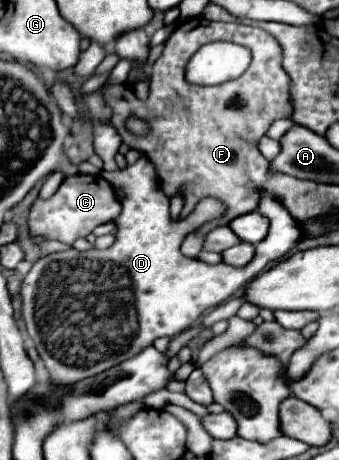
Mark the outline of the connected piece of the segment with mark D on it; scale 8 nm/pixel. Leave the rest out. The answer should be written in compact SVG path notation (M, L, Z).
M140 156L136 164L126 166L120 172L102 172L102 176L114 186L124 190L122 212L116 222L116 242L106 250L88 250L76 252L74 248L66 252L56 252L42 256L32 264L32 270L22 282L22 316L28 328L30 338L46 364L52 382L72 384L86 376L94 376L112 368L114 364L136 356L142 348L150 346L154 338L176 336L182 330L190 328L204 310L218 306L220 302L234 296L248 280L268 268L270 262L280 260L288 250L292 250L302 238L298 222L286 212L286 208L264 192L258 211L270 220L270 230L265 239L255 245L254 260L246 268L232 268L230 264L206 264L180 254L180 244L184 236L194 232L198 226L210 218L218 218L224 208L220 200L204 198L196 210L178 222L170 222L170 200L164 196L160 184L156 184L154 166L146 156Z

